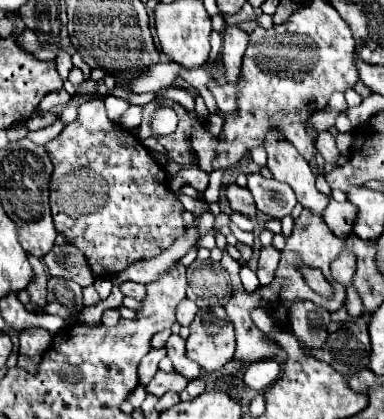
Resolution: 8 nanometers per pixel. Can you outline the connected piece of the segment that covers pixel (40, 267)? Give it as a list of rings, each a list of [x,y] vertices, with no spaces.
[[[27,254],[31,266],[33,266],[33,284],[27,286],[27,290],[21,290],[17,296],[21,298],[21,302],[25,304],[27,310],[35,310],[35,306],[43,308],[45,302],[47,302],[47,270],[45,270],[45,264],[41,258],[33,256],[33,254]]]

